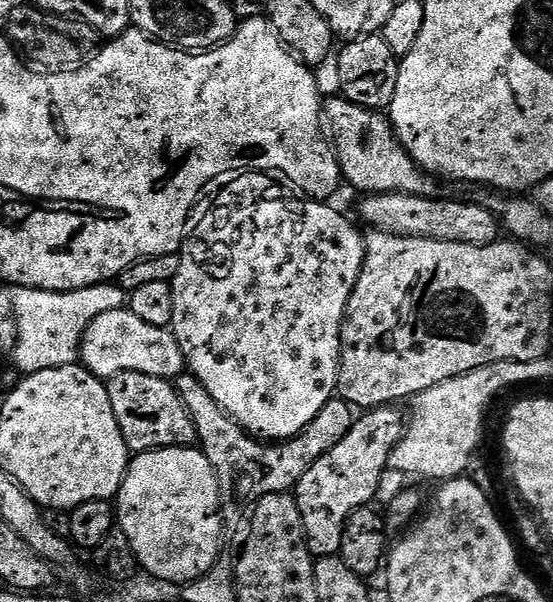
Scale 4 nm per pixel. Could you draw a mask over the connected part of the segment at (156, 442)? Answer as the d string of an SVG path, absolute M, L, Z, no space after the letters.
M122 372L107 379L106 385L118 428L129 451L144 454L147 450L192 446L197 441L194 420L169 379L146 376L142 372Z

